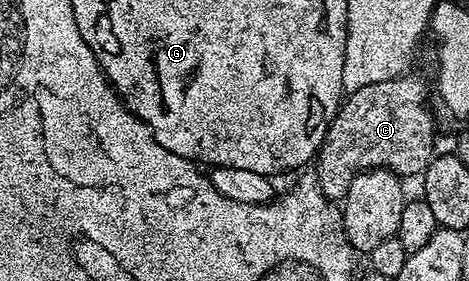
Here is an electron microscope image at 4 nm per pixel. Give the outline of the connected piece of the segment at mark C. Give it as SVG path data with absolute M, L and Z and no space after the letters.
M409 75L363 86L363 90L344 97L315 157L316 178L330 200L337 202L345 197L351 182L361 172L385 168L402 178L420 177L433 161L433 112L425 105L429 92L419 77Z

